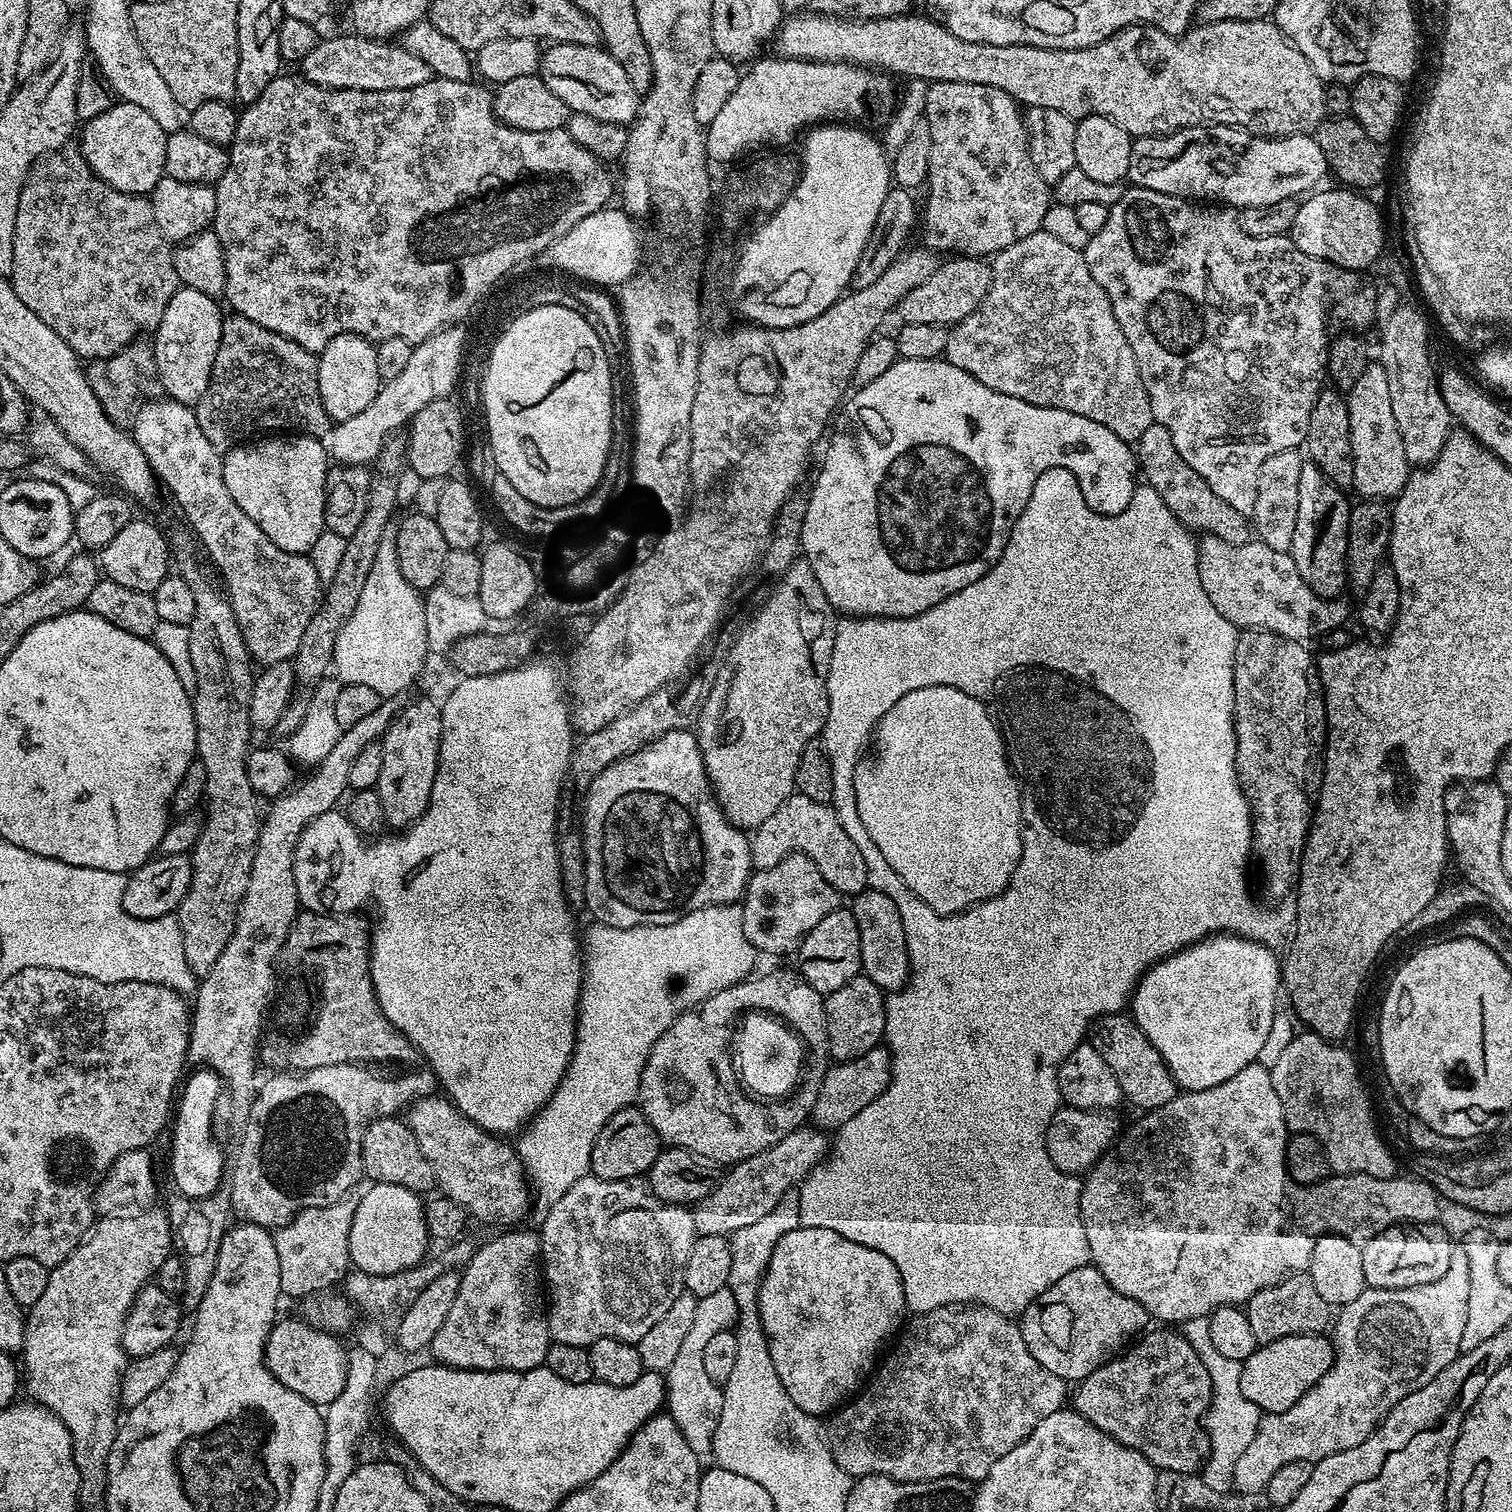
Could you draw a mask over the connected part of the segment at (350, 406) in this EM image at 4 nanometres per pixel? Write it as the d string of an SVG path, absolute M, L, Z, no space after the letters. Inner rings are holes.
M338 334L338 338L330 338L330 343L318 353L317 376L318 394L332 422L362 414L380 393L382 381L378 374L376 344L358 334Z

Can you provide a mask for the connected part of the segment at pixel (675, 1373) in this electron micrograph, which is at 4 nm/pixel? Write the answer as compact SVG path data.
M726 1287L711 1293L709 1297L697 1300L694 1310L693 1325L681 1343L677 1357L668 1367L666 1373L666 1408L675 1424L682 1430L682 1436L701 1460L709 1459L712 1455L714 1432L718 1428L718 1419L722 1414L724 1393L721 1385L711 1381L703 1366L703 1351L707 1343L715 1335L729 1331L736 1322L737 1306L734 1294Z

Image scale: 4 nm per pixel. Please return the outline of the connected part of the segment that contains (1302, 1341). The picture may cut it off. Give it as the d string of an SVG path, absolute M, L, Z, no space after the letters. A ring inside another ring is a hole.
M1327 1335L1315 1336L1291 1336L1290 1338L1278 1338L1269 1344L1257 1346L1250 1358L1242 1361L1242 1394L1254 1402L1254 1406L1263 1409L1267 1404L1272 1406L1287 1406L1296 1404L1302 1394L1306 1394L1308 1388L1312 1388L1330 1370L1330 1366L1336 1358L1336 1350Z

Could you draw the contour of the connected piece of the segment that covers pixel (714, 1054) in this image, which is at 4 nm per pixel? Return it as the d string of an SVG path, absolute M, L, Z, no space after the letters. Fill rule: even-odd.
M796 970L768 972L765 976L758 976L742 980L739 984L731 984L726 990L718 990L713 994L716 1000L712 997L703 1000L698 1006L703 1008L704 1012L696 1008L700 1016L691 1016L688 1011L683 1012L681 1015L684 1020L678 1017L680 1024L673 1022L676 1028L670 1026L672 1032L666 1030L668 1036L663 1033L662 1038L654 1042L640 1079L638 1107L650 1122L650 1126L654 1126L661 1141L668 1146L685 1148L694 1154L702 1154L702 1158L710 1158L718 1166L731 1166L754 1154L762 1154L762 1150L773 1148L775 1144L782 1142L782 1138L786 1138L786 1134L801 1127L811 1117L812 1107L820 1093L824 1081L820 1077L820 1072L827 1074L830 1067L826 1014L820 1016L824 996L818 990L814 990L814 986L807 984ZM772 1008L776 1008L773 1016L787 1024L800 1037L806 1049L806 1067L800 1083L796 1085L791 1095L779 1102L761 1102L749 1095L738 1079L738 1073L732 1065L734 1056L730 1051L728 1027L732 1023L733 1027L745 1012L759 1010L769 1013Z

